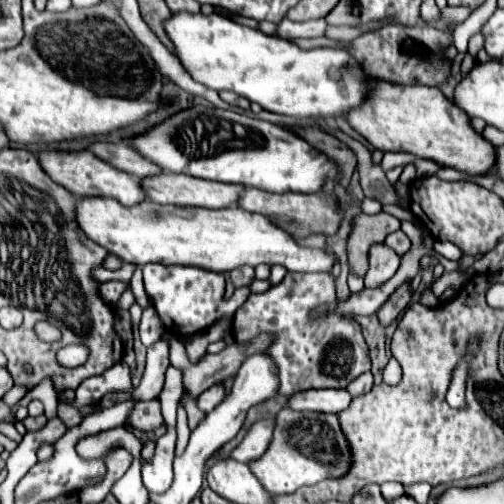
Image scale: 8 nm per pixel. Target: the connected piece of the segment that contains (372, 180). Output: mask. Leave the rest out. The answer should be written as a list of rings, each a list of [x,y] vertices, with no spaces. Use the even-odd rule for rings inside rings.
[[[335,131],[335,135],[347,143],[355,155],[357,155],[357,171],[359,171],[359,181],[361,181],[361,187],[363,187],[363,193],[365,197],[373,197],[373,199],[379,199],[383,205],[385,203],[395,203],[395,193],[391,189],[391,183],[387,181],[383,169],[379,165],[373,165],[371,161],[371,153],[367,151],[365,145],[361,145],[359,141],[351,139],[349,135],[341,133],[341,131]]]

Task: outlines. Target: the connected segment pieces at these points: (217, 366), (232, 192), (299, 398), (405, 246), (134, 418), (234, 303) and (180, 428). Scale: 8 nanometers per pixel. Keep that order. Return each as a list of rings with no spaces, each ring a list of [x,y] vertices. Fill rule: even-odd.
[[[233,343],[217,355],[203,355],[195,365],[187,361],[183,371],[183,391],[191,397],[199,397],[209,387],[235,377],[245,357],[249,357],[247,347],[243,351],[243,347]]]
[[[159,173],[155,177],[147,177],[143,181],[143,189],[149,201],[159,205],[179,205],[179,207],[205,207],[205,209],[225,209],[237,205],[243,185],[235,183],[219,183],[219,181],[205,181],[191,175],[177,175],[177,173]]]
[[[311,389],[295,393],[289,399],[289,407],[295,411],[319,411],[319,413],[339,413],[345,411],[349,403],[351,395],[347,389]]]
[[[395,231],[395,233],[387,235],[385,245],[387,245],[387,247],[391,247],[393,251],[397,251],[399,255],[405,255],[405,253],[409,251],[409,247],[411,247],[411,241],[407,239],[407,235],[405,235],[403,231]]]
[[[157,399],[145,401],[145,403],[135,403],[131,417],[129,417],[131,427],[137,427],[141,431],[153,431],[161,423],[163,423],[163,417],[161,417],[161,407],[159,407]]]
[[[241,287],[241,289],[237,289],[237,291],[233,293],[233,297],[227,301],[227,315],[233,315],[233,313],[245,303],[247,295],[249,295],[249,287]]]
[[[179,403],[179,409],[177,409],[177,435],[179,435],[179,441],[177,441],[177,455],[183,453],[183,449],[185,449],[187,441],[189,441],[189,433],[191,433],[191,429],[187,427],[183,403]]]

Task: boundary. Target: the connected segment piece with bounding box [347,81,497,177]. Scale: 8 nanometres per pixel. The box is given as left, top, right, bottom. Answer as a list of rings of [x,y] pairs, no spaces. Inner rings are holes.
[[[375,81],[367,103],[351,111],[347,121],[375,149],[411,153],[471,177],[497,175],[495,147],[483,135],[471,133],[475,129],[467,113],[449,101],[439,87],[397,87],[387,81]]]

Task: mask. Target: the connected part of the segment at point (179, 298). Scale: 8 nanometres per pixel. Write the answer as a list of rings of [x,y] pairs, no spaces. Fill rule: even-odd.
[[[149,263],[143,267],[143,281],[151,305],[161,317],[165,329],[173,335],[189,337],[199,333],[223,315],[219,305],[225,295],[225,277],[221,273],[203,271],[199,267],[163,267],[159,263]]]

